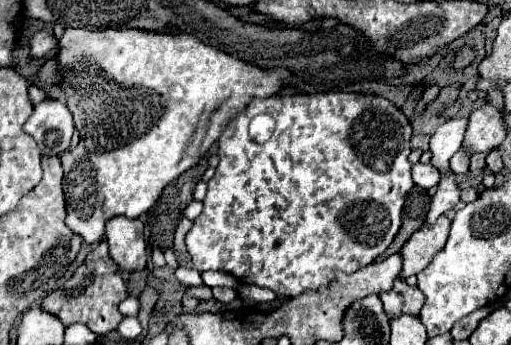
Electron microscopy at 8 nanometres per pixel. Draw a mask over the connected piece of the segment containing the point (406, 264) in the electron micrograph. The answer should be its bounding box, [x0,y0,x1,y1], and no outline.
[400,215,450,279]

